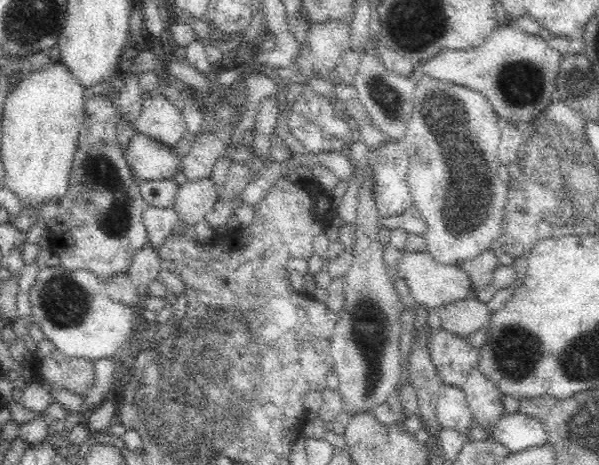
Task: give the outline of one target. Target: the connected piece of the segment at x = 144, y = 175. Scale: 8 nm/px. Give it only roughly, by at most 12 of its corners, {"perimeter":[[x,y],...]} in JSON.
{"perimeter":[[137,133],[124,150],[135,182],[173,179],[170,147]]}

